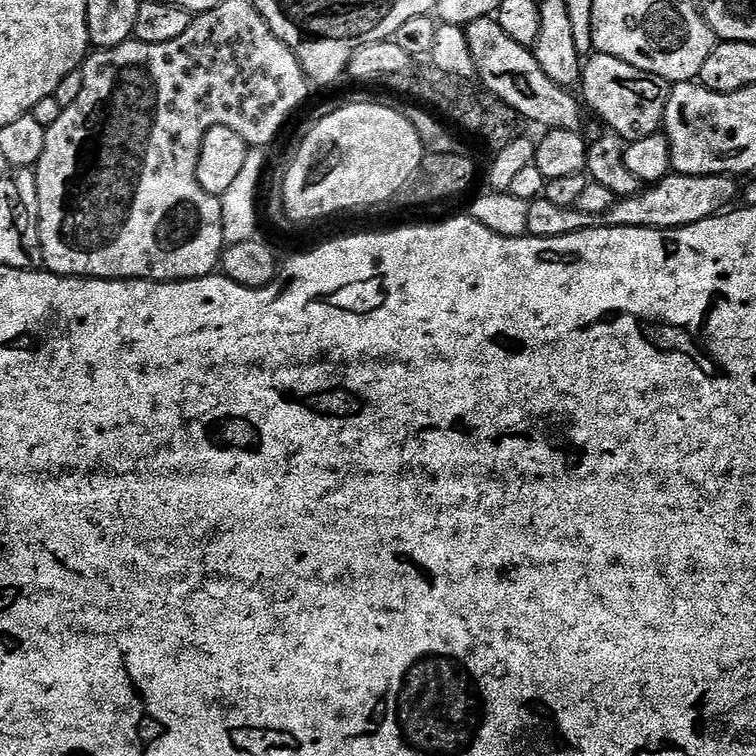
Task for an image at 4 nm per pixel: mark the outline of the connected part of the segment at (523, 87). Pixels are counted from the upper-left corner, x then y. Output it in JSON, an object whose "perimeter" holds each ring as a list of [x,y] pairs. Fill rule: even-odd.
{"perimeter":[[[494,18],[475,20],[467,25],[470,54],[474,54],[474,66],[479,83],[492,95],[497,96],[506,106],[510,106],[525,121],[533,120],[541,124],[541,129],[561,128],[571,132],[580,132],[581,101],[571,95],[569,89],[555,84],[542,70],[536,60],[532,48],[523,48],[514,38],[502,30],[500,23]]]}

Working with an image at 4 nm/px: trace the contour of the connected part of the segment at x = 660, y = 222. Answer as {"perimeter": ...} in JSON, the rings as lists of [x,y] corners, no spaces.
{"perimeter":[[[669,174],[635,196],[617,199],[615,206],[599,216],[600,222],[606,228],[684,228],[688,224],[723,213],[735,196],[737,199],[736,184],[737,181],[731,176]]]}

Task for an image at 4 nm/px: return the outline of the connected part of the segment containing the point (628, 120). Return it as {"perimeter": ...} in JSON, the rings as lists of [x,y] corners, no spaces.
{"perimeter":[[[596,52],[592,57],[585,59],[582,64],[582,89],[584,88],[583,101],[589,104],[611,131],[620,135],[621,141],[631,142],[641,140],[647,136],[657,135],[661,131],[664,122],[664,111],[672,93],[670,82],[661,76],[655,76],[649,72],[638,70],[630,66],[630,62],[622,62],[622,58]]]}

